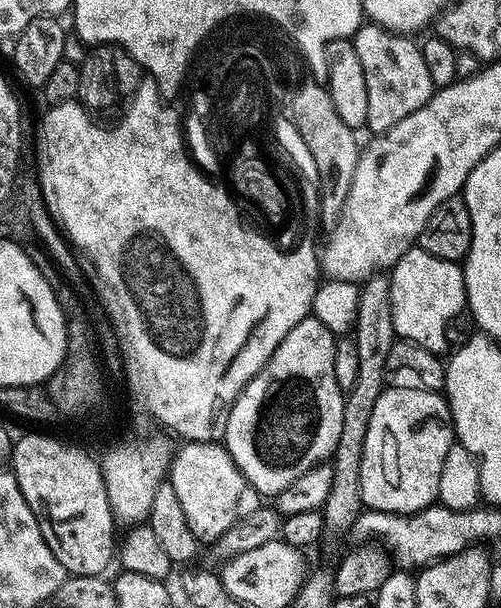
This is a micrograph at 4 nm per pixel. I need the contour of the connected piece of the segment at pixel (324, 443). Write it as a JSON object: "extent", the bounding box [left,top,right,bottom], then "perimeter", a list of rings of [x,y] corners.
{"extent":[224,318,344,498],"perimeter":[[[307,318],[276,346],[268,362],[239,392],[224,417],[224,447],[246,481],[263,497],[273,498],[283,492],[300,474],[315,464],[329,461],[336,442],[340,442],[340,426],[344,426],[344,391],[337,384],[334,362],[335,333],[318,320]]]}

